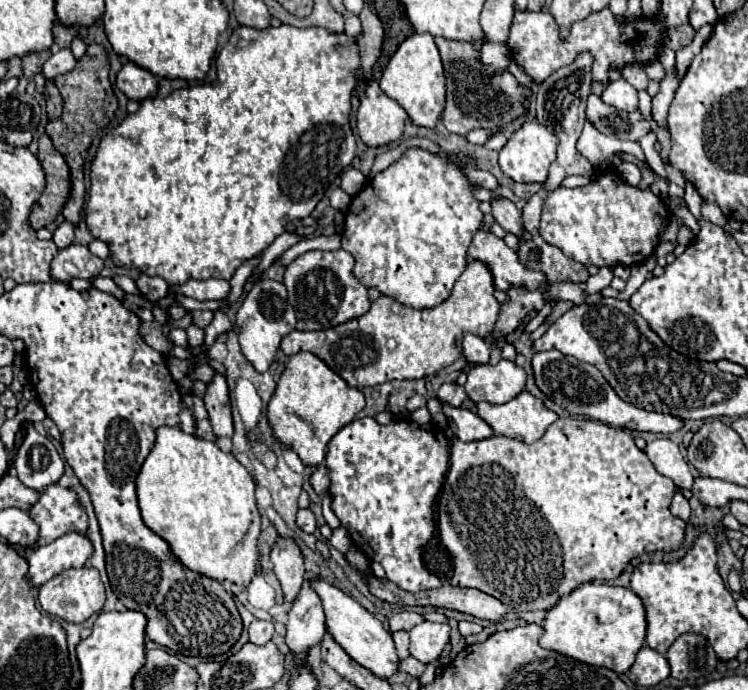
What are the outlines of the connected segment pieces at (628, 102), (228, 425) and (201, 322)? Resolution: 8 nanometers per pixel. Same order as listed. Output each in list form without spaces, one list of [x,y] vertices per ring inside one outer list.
[[[626,79],[608,81],[600,97],[606,105],[616,107],[618,111],[634,111],[638,107],[638,93]]]
[[[214,373],[214,377],[208,383],[204,403],[210,415],[210,423],[214,427],[214,433],[232,437],[232,413],[230,413],[230,397],[228,397],[228,385],[222,373]]]
[[[193,310],[190,311],[190,314],[193,323],[202,329],[204,329],[213,319],[213,312],[211,311]]]

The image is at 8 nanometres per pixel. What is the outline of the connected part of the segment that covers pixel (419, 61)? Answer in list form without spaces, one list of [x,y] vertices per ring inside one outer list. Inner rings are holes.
[[[414,33],[406,37],[392,59],[388,61],[382,79],[380,89],[408,113],[414,125],[422,127],[434,127],[438,117],[444,111],[446,105],[446,75],[442,67],[442,59],[438,53],[438,47],[434,43],[434,37],[430,33]]]

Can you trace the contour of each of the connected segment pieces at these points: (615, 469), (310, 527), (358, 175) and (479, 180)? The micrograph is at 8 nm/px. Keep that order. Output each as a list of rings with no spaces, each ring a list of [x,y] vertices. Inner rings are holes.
[[[568,417],[568,419],[558,419],[554,425],[550,425],[550,429],[544,433],[542,439],[538,439],[530,445],[516,441],[516,439],[500,437],[500,435],[494,435],[486,441],[472,441],[472,443],[464,443],[452,435],[450,443],[452,443],[450,469],[448,469],[450,483],[448,483],[448,475],[446,475],[442,493],[438,499],[438,533],[440,533],[442,543],[454,557],[454,573],[450,579],[452,585],[480,589],[492,597],[498,597],[498,601],[502,601],[504,605],[510,605],[514,611],[538,611],[538,609],[548,611],[550,607],[556,605],[556,601],[562,595],[572,593],[578,585],[582,585],[586,581],[594,581],[594,579],[600,579],[600,581],[616,579],[622,575],[622,571],[634,557],[640,557],[640,555],[652,553],[652,551],[672,553],[672,551],[680,549],[684,543],[686,523],[682,519],[674,517],[670,511],[670,501],[676,491],[674,481],[670,477],[660,475],[656,471],[656,467],[650,463],[650,459],[646,457],[646,453],[634,445],[630,433],[626,433],[622,429],[614,429],[614,427],[594,421],[594,419]]]
[[[300,509],[300,511],[298,511],[296,525],[298,525],[304,533],[314,533],[314,531],[316,531],[316,519],[314,519],[312,511],[310,511],[310,509]]]
[[[357,169],[345,170],[341,176],[340,187],[350,196],[356,194],[366,183],[366,177]]]
[[[473,165],[464,167],[463,172],[472,183],[479,187],[495,191],[499,185],[497,179],[490,172],[480,170]]]

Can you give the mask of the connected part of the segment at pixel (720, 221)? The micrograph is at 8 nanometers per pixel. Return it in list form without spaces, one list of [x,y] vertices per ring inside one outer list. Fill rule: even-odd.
[[[702,201],[702,217],[714,225],[726,225],[728,223],[728,219],[722,215],[720,207],[714,203],[708,203],[708,201]]]

